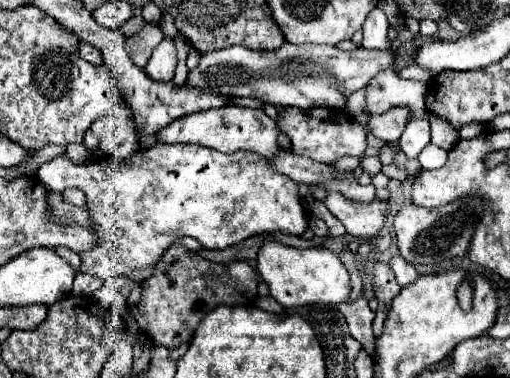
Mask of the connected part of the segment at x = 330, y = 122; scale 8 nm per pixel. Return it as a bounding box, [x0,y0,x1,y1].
[278,106,366,162]

